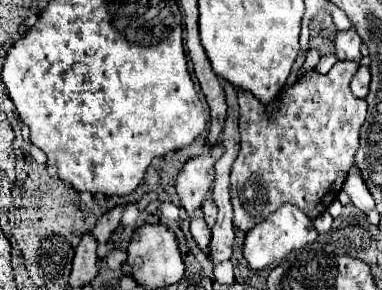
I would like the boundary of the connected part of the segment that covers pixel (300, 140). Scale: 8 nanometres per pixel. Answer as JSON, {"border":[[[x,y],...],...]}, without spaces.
{"border":[[[340,60],[332,66],[328,74],[320,74],[314,68],[304,72],[292,86],[286,86],[284,92],[276,98],[278,108],[274,114],[268,114],[268,106],[264,106],[254,94],[248,94],[248,90],[238,90],[240,154],[230,174],[234,226],[246,232],[286,202],[298,206],[308,218],[316,218],[324,210],[328,210],[328,206],[336,200],[348,176],[348,170],[356,164],[354,156],[360,144],[360,126],[366,118],[366,100],[356,98],[348,88],[358,66],[358,62]]]}

